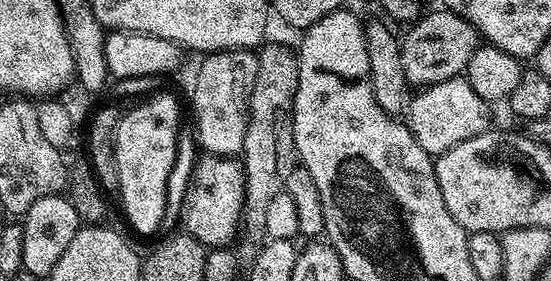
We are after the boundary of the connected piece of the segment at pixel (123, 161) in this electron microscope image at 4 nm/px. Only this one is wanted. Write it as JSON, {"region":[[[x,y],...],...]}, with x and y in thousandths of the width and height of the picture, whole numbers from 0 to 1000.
{"region":[[[278,327],[267,352],[247,367],[256,374],[227,399],[211,456],[214,712],[241,822],[261,843],[276,826],[281,833],[294,794],[294,751],[301,751],[301,651],[316,594],[319,512],[330,456],[325,367],[309,335],[294,327]]]}

